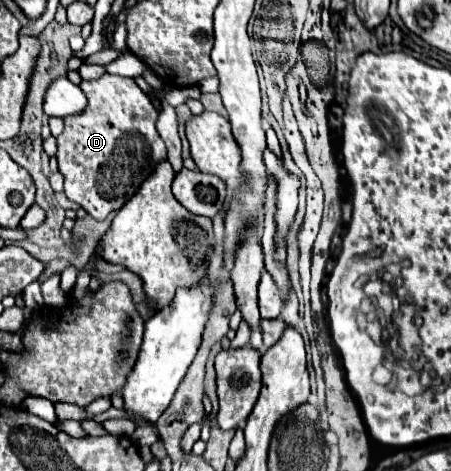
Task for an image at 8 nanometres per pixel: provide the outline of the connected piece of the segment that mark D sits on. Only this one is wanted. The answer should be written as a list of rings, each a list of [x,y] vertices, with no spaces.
[[[105,73],[79,87],[87,97],[87,107],[77,117],[65,119],[65,131],[57,137],[57,161],[65,177],[65,195],[101,221],[133,197],[167,151],[155,129],[159,113],[131,77]]]

